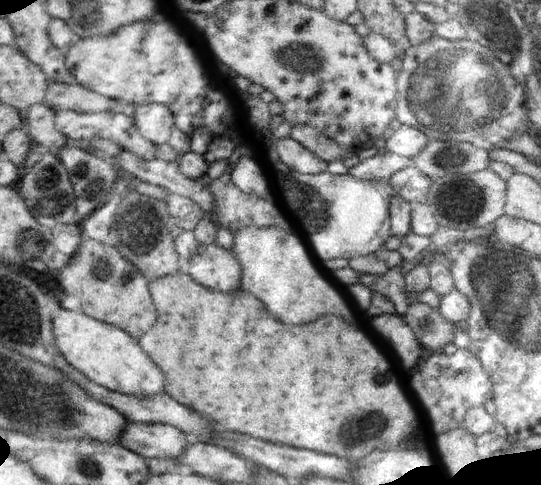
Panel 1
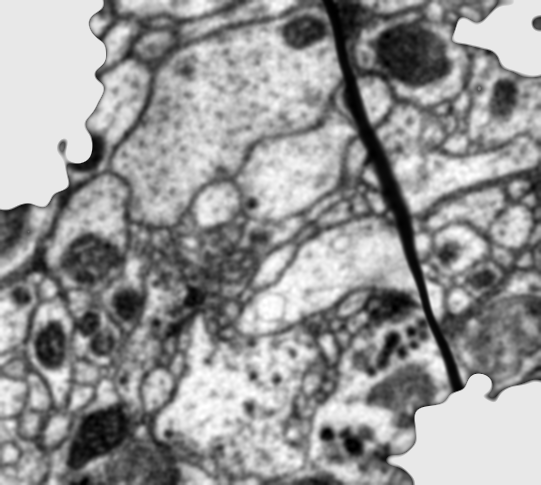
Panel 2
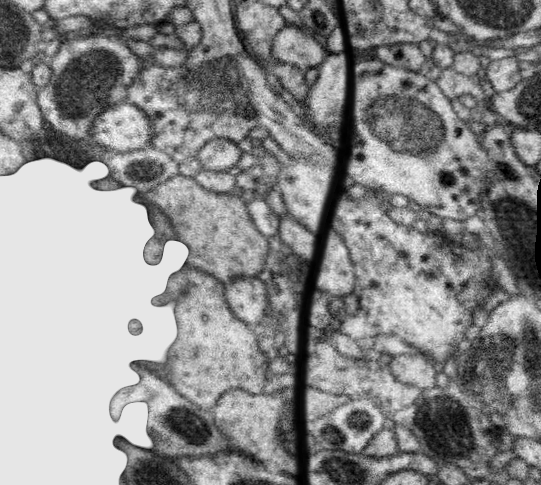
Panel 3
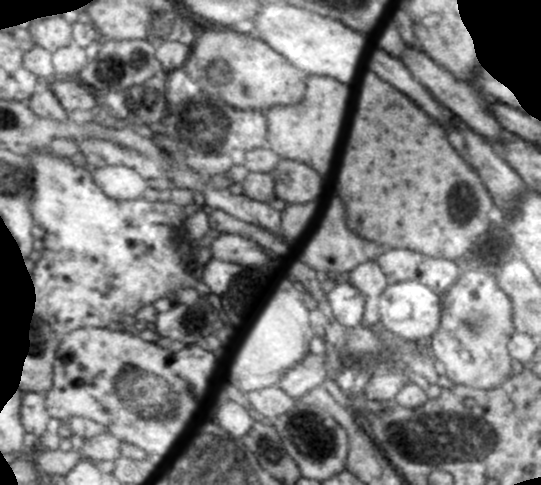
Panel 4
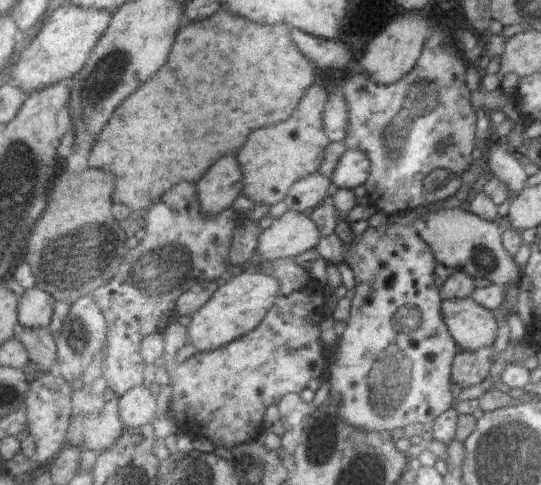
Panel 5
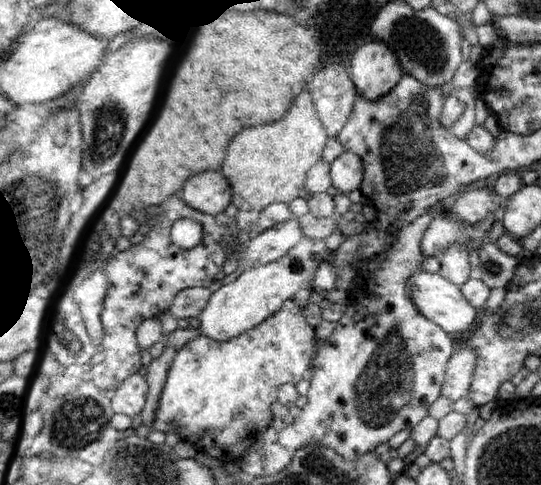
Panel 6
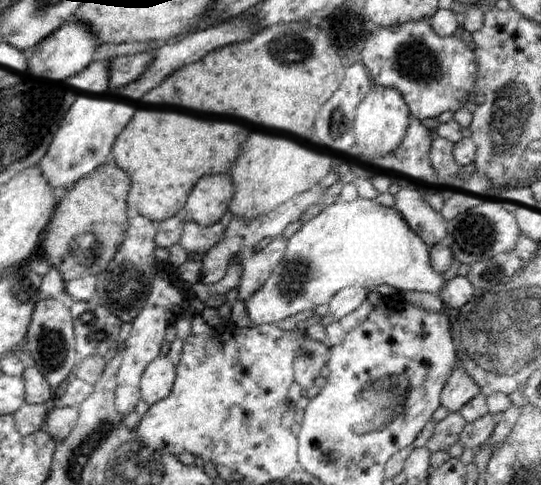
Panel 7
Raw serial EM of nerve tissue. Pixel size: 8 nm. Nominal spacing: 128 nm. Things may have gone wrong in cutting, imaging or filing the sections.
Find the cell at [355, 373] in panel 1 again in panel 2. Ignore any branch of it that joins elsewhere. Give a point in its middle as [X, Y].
[215, 97]

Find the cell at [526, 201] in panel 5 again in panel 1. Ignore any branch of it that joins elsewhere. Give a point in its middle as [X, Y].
[525, 199]

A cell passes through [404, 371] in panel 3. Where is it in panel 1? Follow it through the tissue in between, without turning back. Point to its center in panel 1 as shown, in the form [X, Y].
[157, 120]

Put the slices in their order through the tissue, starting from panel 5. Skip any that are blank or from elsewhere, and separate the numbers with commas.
5, 6, 3, 2, 7, 4, 1

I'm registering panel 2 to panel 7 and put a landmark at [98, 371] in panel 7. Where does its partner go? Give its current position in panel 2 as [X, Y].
[101, 376]

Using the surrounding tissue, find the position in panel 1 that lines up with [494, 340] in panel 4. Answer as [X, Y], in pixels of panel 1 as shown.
[459, 407]

